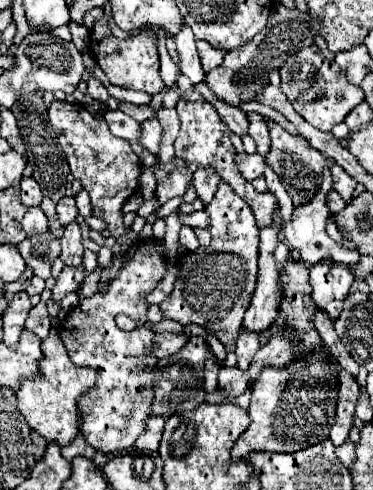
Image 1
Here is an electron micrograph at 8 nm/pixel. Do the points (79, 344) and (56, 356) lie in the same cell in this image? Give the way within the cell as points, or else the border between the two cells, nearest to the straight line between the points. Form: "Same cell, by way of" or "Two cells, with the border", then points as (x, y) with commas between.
Two cells, with the border (58, 327), (59, 336), (65, 345), (69, 358), (77, 366), (91, 367), (94, 368), (94, 371), (97, 371), (97, 382), (80, 401), (81, 432)

